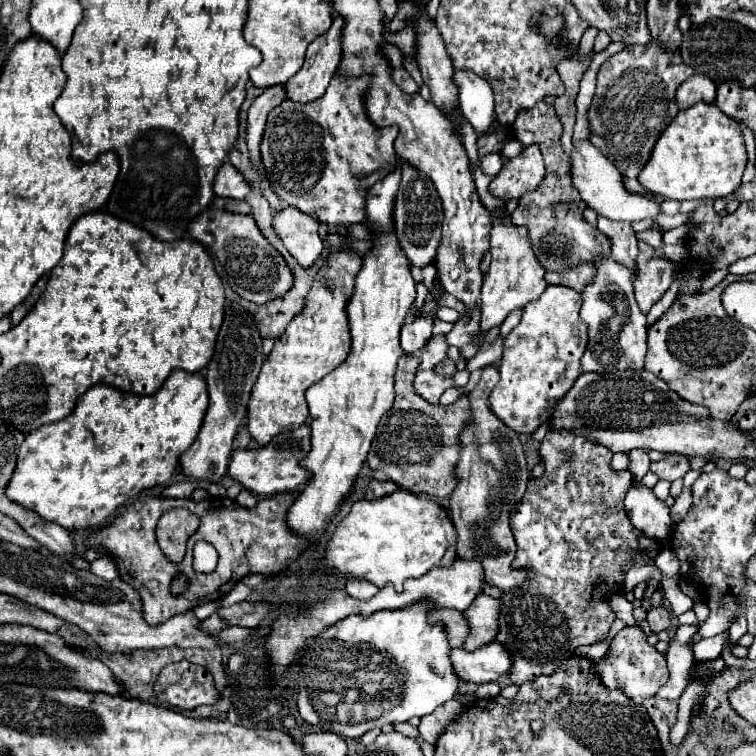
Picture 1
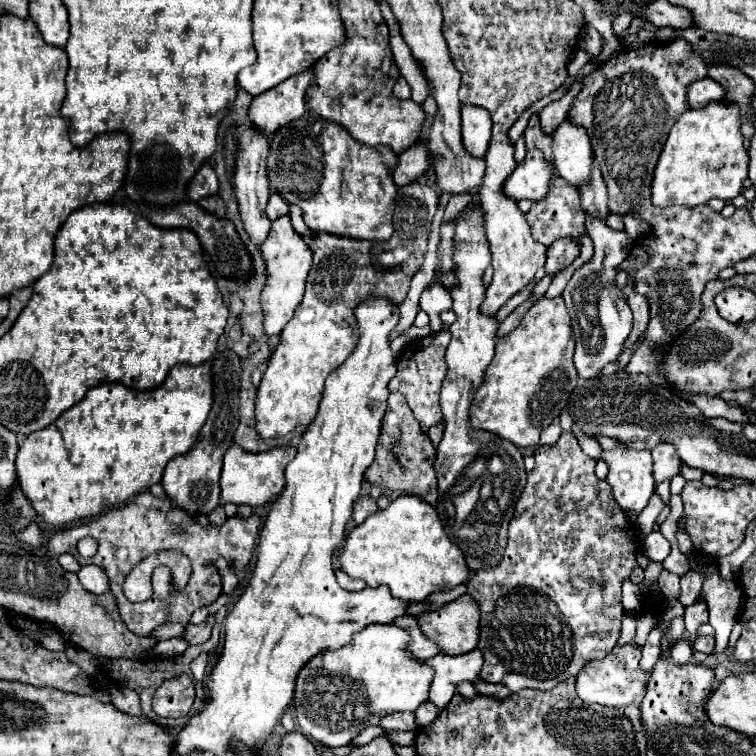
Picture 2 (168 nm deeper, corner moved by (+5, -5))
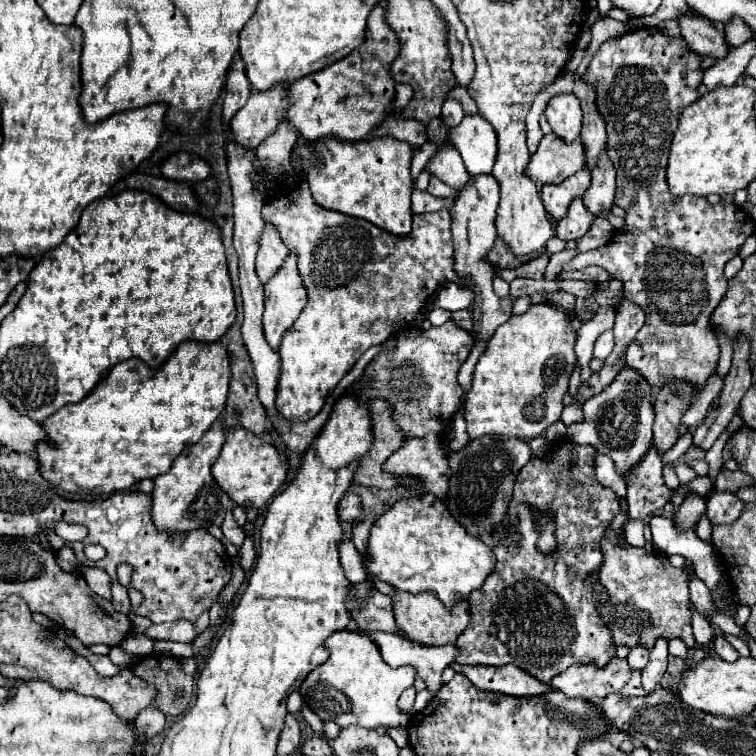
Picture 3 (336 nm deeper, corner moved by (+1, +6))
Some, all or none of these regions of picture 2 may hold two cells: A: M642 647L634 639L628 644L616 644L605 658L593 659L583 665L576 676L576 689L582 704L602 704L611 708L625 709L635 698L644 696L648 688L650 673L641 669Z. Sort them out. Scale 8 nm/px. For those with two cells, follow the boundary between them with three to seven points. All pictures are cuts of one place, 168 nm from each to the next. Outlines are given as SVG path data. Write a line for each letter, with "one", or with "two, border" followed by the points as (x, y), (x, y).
A: one

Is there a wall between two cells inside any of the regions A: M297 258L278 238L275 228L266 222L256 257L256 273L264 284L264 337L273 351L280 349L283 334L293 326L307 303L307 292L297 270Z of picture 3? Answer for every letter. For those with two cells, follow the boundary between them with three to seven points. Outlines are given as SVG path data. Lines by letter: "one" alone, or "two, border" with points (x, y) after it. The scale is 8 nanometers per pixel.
A: two, border (289, 252), (285, 257), (284, 263), (264, 284)

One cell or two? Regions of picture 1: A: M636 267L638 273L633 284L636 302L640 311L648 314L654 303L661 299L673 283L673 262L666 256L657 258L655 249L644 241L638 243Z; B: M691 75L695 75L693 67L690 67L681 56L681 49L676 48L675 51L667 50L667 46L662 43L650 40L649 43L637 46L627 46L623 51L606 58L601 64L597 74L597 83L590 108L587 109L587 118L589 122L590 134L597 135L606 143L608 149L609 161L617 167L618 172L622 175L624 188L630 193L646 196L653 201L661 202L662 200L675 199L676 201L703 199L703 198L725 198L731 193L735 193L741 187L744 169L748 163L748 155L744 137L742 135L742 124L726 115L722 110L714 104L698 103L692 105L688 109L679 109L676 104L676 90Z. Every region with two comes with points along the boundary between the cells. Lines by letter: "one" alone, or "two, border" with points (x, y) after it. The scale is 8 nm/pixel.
A: one
B: two, border (681, 110), (656, 140), (648, 160), (637, 177), (643, 188), (661, 200)

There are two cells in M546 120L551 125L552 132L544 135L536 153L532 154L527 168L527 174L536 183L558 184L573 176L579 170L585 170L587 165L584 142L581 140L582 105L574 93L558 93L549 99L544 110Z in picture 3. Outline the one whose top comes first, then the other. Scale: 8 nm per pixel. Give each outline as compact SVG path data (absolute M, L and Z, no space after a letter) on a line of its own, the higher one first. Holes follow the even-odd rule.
M558 93L549 99L544 110L552 132L565 142L580 137L582 128L582 105L574 93Z
M551 132L541 138L536 153L532 154L527 174L536 183L558 184L587 165L584 142L576 137L571 142Z

